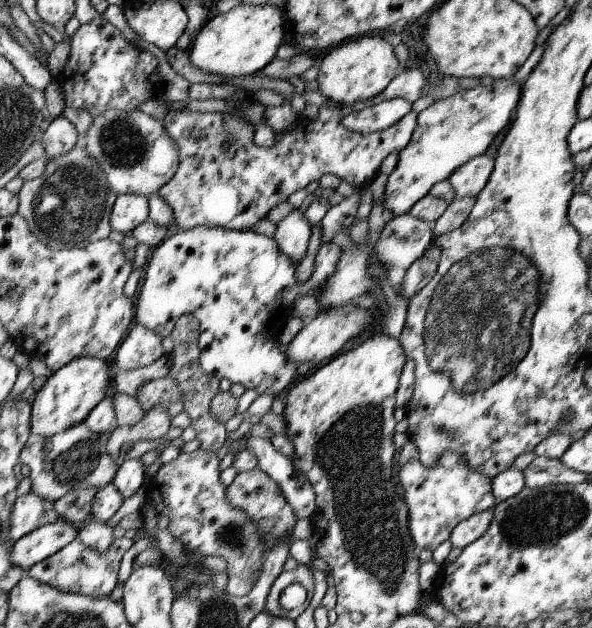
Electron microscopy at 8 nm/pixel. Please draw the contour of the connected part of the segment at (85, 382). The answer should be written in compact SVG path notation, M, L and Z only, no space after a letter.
M95 356L72 359L47 377L40 389L32 395L30 433L52 437L72 425L82 423L92 408L111 393L111 363Z

